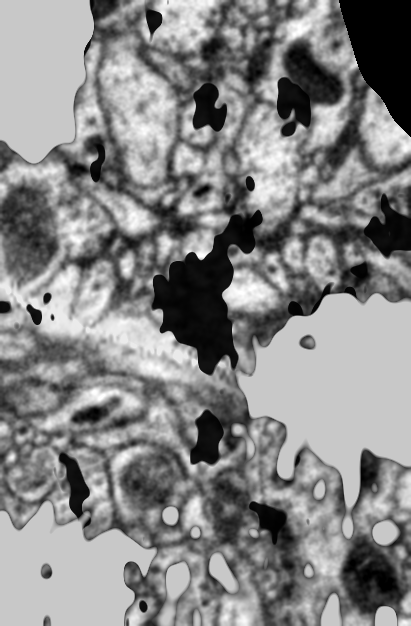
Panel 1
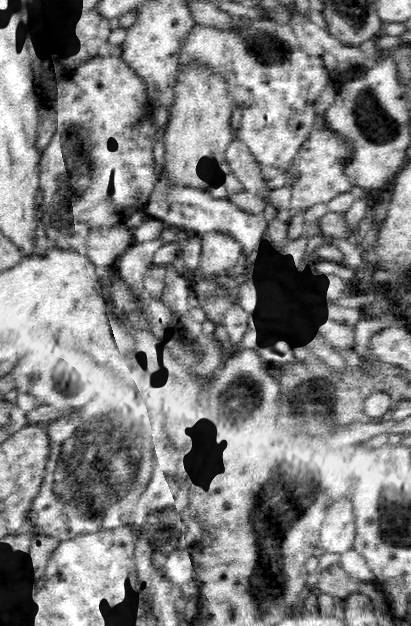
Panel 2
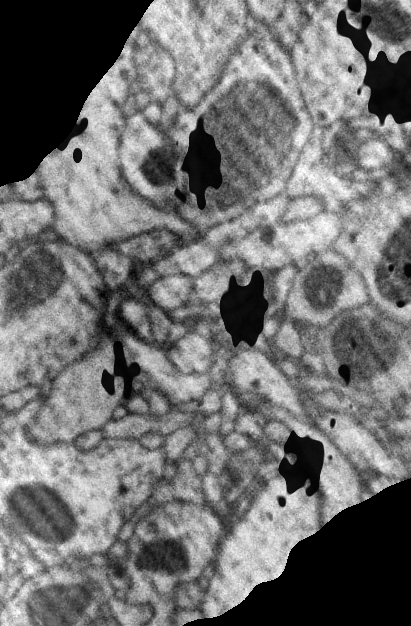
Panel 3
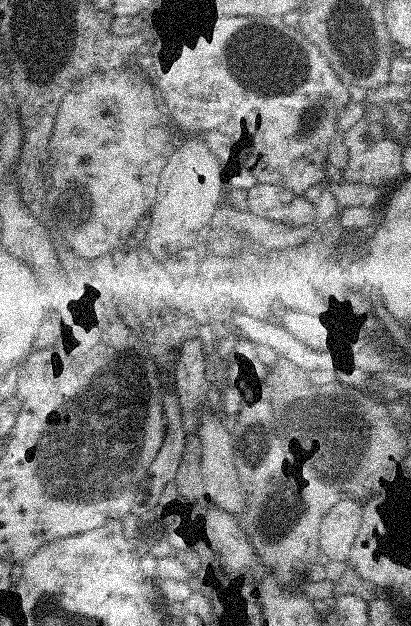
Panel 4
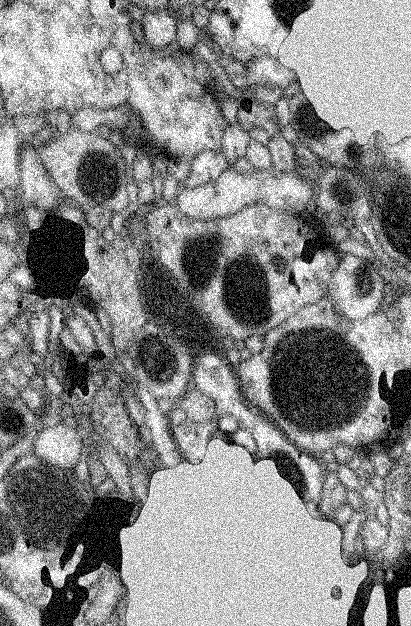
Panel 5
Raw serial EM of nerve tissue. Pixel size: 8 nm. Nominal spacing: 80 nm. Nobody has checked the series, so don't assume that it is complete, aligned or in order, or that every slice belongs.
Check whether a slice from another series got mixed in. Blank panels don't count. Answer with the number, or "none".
5

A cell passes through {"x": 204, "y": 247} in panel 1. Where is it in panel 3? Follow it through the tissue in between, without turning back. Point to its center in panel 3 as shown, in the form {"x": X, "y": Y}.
{"x": 192, "y": 354}

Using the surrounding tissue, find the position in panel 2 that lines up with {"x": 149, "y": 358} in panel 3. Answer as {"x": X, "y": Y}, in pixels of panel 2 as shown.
{"x": 199, "y": 222}

